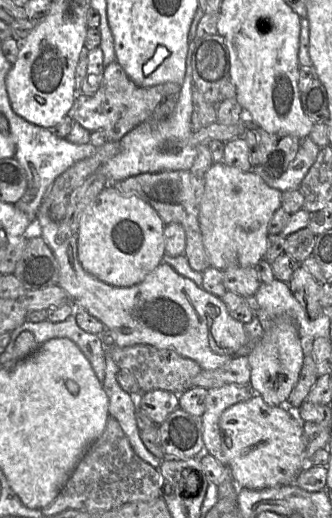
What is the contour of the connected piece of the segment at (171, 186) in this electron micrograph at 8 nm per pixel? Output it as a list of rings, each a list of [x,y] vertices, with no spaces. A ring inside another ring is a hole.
[[[190,170],[166,171],[159,173],[143,173],[126,178],[123,181],[112,182],[120,192],[133,194],[150,204],[159,214],[165,225],[181,224],[186,235],[184,256],[190,267],[203,272],[211,267],[210,259],[203,245],[203,238],[199,224],[201,200],[204,194],[204,178],[195,176]]]

